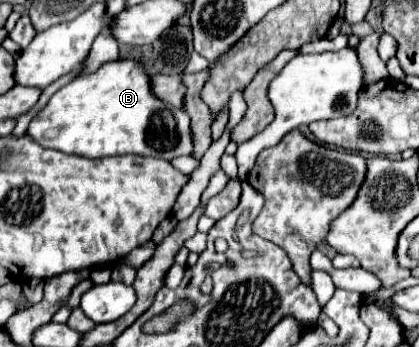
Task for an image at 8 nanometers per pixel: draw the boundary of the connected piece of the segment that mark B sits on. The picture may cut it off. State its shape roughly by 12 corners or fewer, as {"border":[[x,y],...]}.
{"border":[[135,59],[61,87],[31,121],[91,159],[193,155],[189,115]]}

